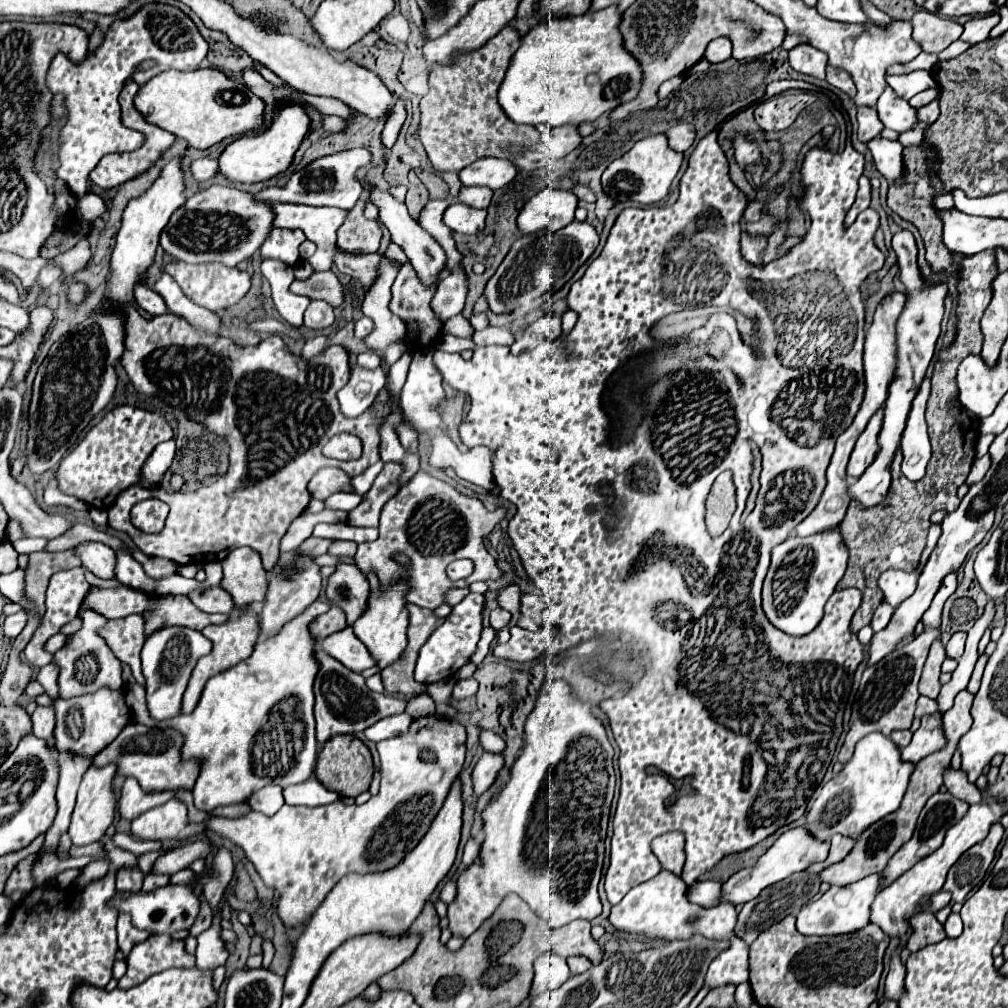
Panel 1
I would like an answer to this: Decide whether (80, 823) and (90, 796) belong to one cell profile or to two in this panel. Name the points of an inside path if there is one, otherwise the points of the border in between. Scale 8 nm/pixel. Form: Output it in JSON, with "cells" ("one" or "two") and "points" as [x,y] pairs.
{"cells":"one","points":[[76,820]]}

